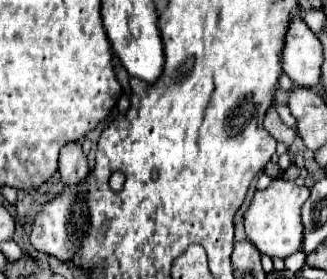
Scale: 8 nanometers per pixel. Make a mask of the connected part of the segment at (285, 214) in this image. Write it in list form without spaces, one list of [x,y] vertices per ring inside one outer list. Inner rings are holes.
[[[277,179],[265,191],[255,191],[249,209],[245,211],[245,233],[247,239],[269,257],[289,257],[295,251],[301,251],[303,225],[301,225],[301,207],[309,199],[309,189],[295,185],[293,181]]]

